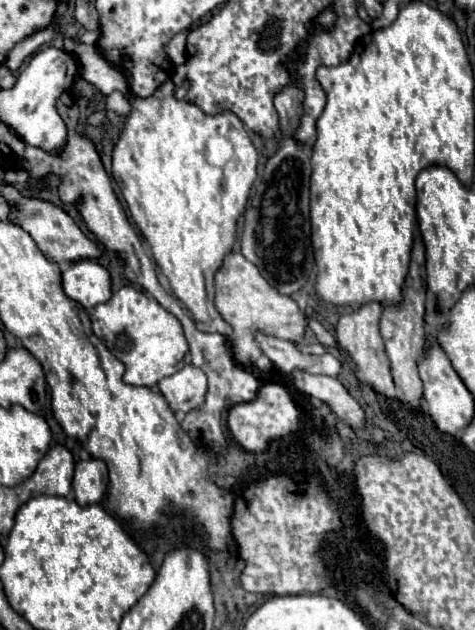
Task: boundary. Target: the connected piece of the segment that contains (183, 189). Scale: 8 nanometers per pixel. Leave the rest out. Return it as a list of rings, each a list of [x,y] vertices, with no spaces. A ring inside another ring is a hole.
[[[171,81],[163,83],[151,97],[145,97],[145,99],[139,99],[139,97],[133,97],[131,93],[127,93],[125,97],[131,101],[133,105],[133,111],[129,113],[127,117],[127,123],[125,123],[125,129],[121,131],[121,137],[115,145],[115,151],[113,151],[113,177],[127,201],[127,207],[129,207],[129,213],[135,221],[135,225],[139,227],[139,231],[143,233],[145,241],[149,243],[151,247],[151,253],[153,253],[153,259],[157,261],[161,273],[169,279],[169,285],[171,285],[171,291],[173,295],[187,307],[187,311],[191,313],[193,321],[197,323],[197,329],[199,331],[205,331],[205,333],[219,333],[219,335],[233,335],[233,329],[229,327],[229,323],[225,323],[225,319],[221,319],[217,307],[215,307],[215,273],[221,269],[221,263],[225,259],[225,255],[229,255],[233,251],[233,245],[237,241],[237,219],[243,215],[245,211],[245,205],[247,205],[247,199],[249,199],[249,191],[253,187],[253,181],[257,179],[257,151],[243,127],[243,123],[237,119],[237,115],[233,113],[217,113],[217,115],[205,115],[197,105],[193,103],[187,103],[187,101],[177,101],[173,97],[173,91],[175,91],[175,85]]]

